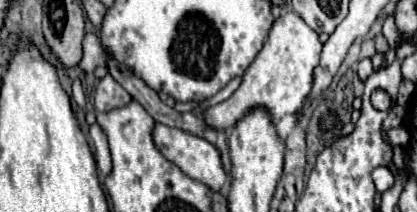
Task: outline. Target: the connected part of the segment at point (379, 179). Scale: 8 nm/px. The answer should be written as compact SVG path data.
M376 167L372 177L374 177L374 185L376 185L378 193L384 193L394 185L394 175L388 167Z

